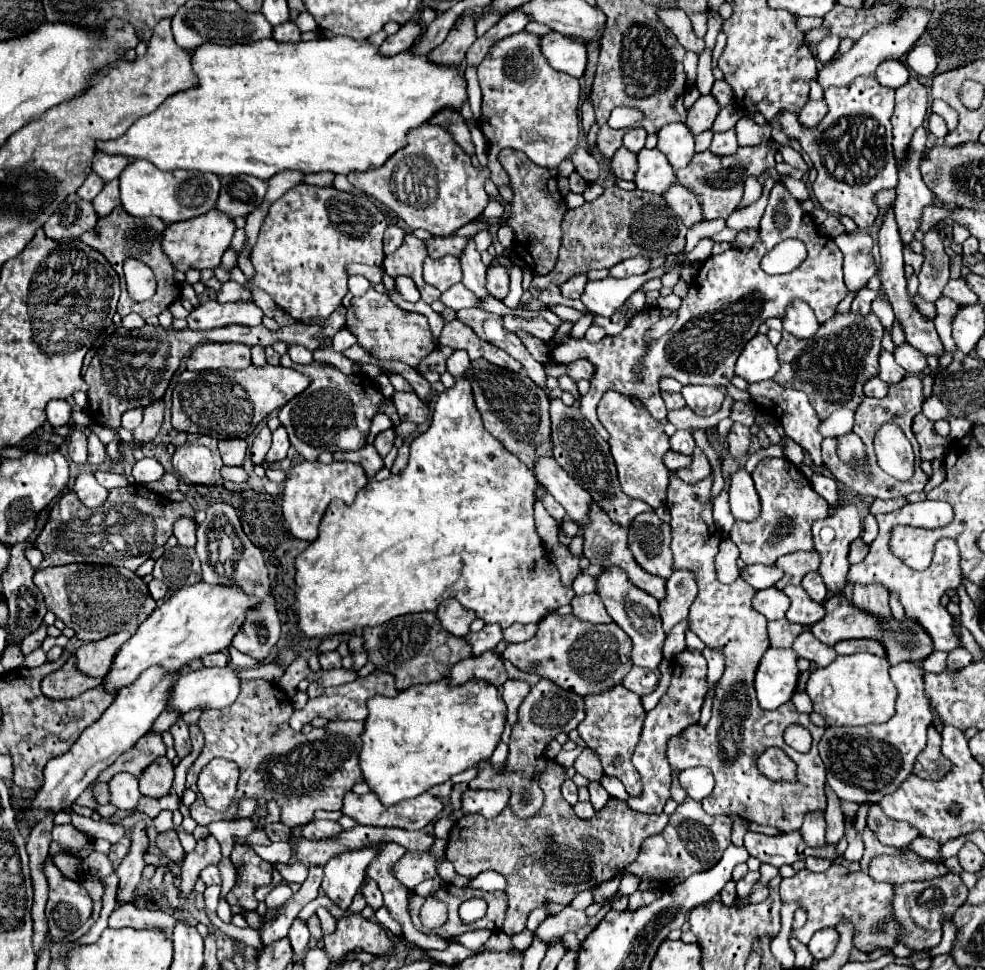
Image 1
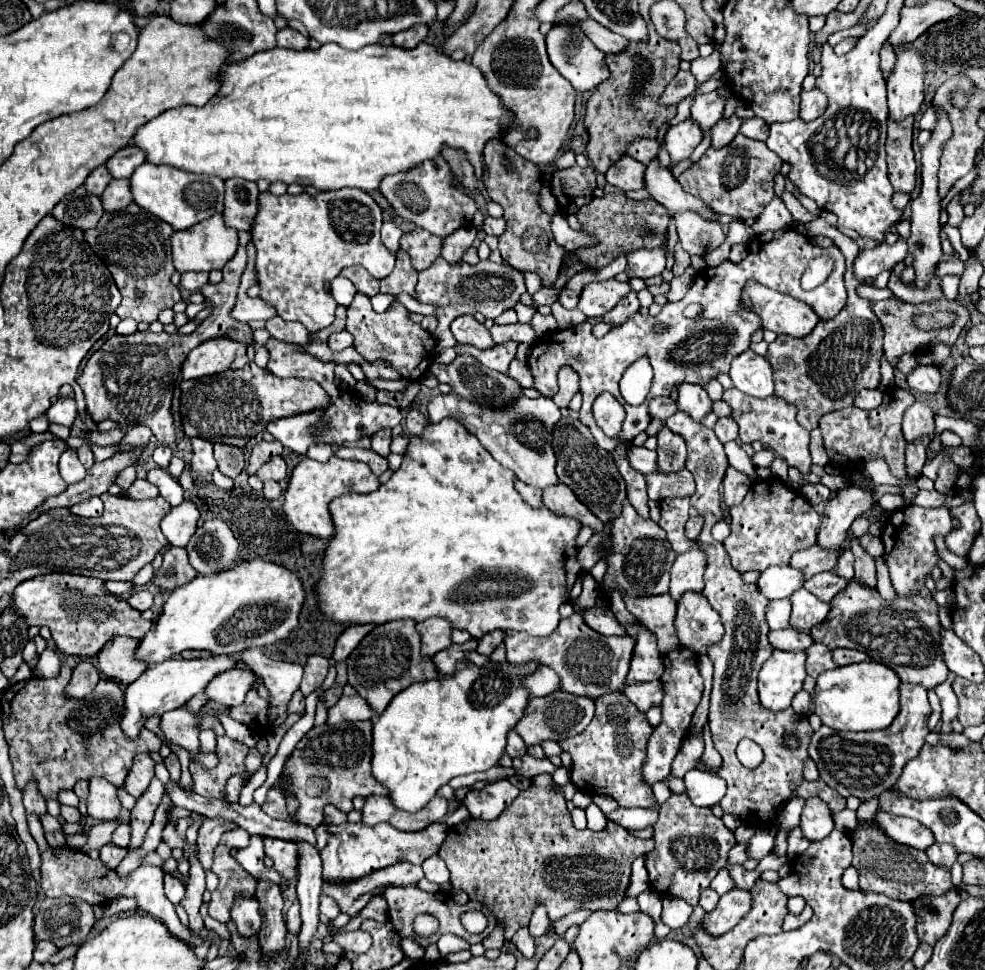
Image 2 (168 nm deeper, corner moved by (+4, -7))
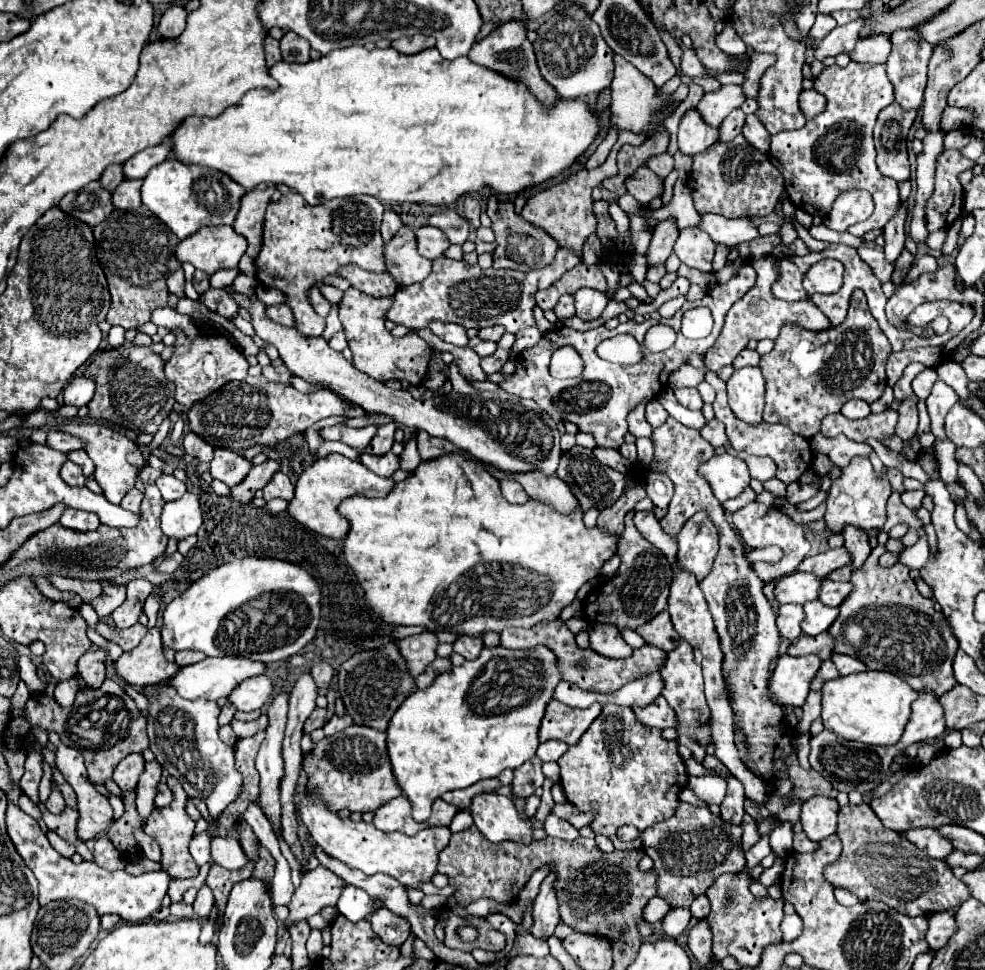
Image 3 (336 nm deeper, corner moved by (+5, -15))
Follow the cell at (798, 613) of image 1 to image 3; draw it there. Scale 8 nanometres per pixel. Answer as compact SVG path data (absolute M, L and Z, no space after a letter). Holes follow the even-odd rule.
M812 600L804 604L806 618L802 620L802 632L808 636L818 636L830 628L830 624L838 616L838 608L824 606L820 600Z

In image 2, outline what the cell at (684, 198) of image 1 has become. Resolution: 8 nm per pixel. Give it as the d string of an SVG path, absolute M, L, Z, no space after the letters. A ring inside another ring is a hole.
M695 212L675 214L675 226L683 250L687 250L691 256L703 256L725 240L719 222L707 222Z

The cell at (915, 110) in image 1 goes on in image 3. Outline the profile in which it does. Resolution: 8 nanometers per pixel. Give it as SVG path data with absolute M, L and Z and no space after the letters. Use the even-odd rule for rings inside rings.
M904 28L892 32L890 40L892 40L892 52L886 62L886 72L894 86L894 96L896 96L894 102L904 110L918 110L926 88L926 78L928 78L926 74L928 74L928 60L932 56L932 46L926 44L926 40L918 40L916 32Z

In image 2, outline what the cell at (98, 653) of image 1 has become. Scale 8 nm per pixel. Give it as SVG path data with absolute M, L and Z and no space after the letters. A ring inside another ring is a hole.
M115 636L97 654L97 668L101 670L101 674L121 684L135 682L147 670L147 664L143 664L143 660L137 660L135 656L137 646L139 640L135 638Z

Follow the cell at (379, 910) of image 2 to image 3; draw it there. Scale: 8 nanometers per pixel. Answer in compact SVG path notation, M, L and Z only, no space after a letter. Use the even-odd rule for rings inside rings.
M380 908L370 916L370 924L374 928L374 932L386 942L386 944L394 944L400 946L404 940L408 940L410 936L410 924L406 920L402 920L400 916L396 916L394 912L390 912L388 908Z

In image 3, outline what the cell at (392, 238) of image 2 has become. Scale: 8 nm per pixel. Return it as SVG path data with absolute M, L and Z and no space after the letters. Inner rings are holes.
M386 210L384 212L384 222L382 222L382 238L384 238L386 244L394 238L394 234L398 232L400 226L402 226L402 220L398 218L398 214L392 212L392 210Z

